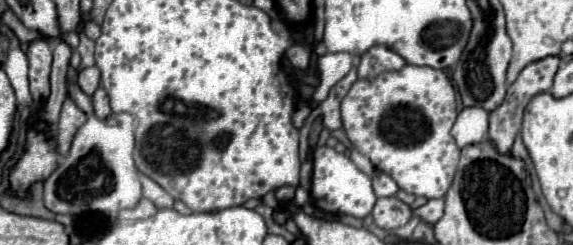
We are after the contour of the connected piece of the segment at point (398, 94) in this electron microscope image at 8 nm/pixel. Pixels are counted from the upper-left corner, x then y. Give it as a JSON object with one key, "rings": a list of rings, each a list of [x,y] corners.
{"rings":[[[407,64],[401,70],[379,74],[373,80],[357,80],[341,102],[341,118],[351,144],[365,154],[377,170],[389,174],[401,190],[427,200],[443,198],[447,194],[461,150],[451,136],[457,118],[455,88],[443,70]]]}

